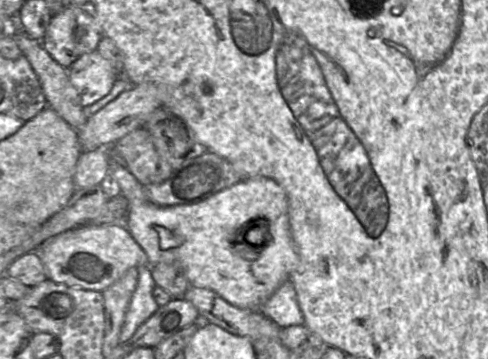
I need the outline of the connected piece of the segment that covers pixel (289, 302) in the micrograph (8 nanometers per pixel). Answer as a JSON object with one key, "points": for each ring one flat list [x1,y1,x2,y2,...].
{"points":[[290,280,283,282,263,303,259,311,281,328,303,325,305,321,298,304,296,290]]}

